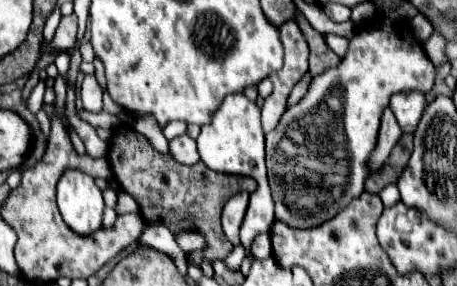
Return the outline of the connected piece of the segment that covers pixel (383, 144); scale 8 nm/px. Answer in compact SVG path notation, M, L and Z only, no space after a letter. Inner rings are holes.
M386 107L384 113L382 113L382 125L380 125L380 135L378 135L378 145L376 145L376 149L374 149L372 157L370 157L370 169L372 171L376 171L376 169L380 169L384 165L384 161L388 159L388 155L390 155L392 147L396 145L400 133L402 133L402 129L400 129L400 125L398 125L392 109Z

